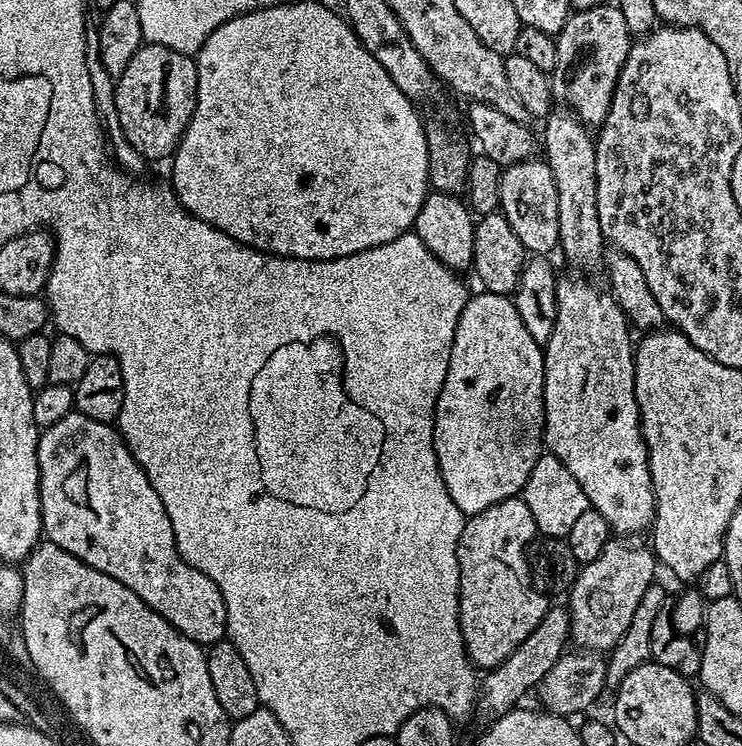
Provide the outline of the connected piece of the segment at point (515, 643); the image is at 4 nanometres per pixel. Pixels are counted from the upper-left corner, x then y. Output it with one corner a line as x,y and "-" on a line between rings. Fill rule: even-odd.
520,496
506,498
502,502
498,502
494,506
490,506
486,510
482,510
478,514
465,519
464,529
456,543
458,566
460,567
460,629
462,630
464,649
468,659
472,661
477,669
487,670
496,668
503,660
510,658
510,654
514,654
514,650
518,650
518,646
522,646
522,641
528,637
530,630
534,630
534,626
538,626
538,622
542,622
542,618
548,612
550,601
532,585
532,576
528,573
528,547
531,546
532,539
537,539
537,536
534,514
530,514
530,506
526,506
526,502

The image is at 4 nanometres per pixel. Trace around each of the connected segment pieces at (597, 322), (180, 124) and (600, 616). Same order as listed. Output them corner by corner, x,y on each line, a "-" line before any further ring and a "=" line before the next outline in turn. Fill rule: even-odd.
572,274
576,276
564,276
561,275
556,282
556,301
558,302
558,318
554,318
554,334
550,334
548,343
543,345
544,349
544,448
547,449
549,453
553,456
557,456
560,461
566,466
566,470
570,470
570,474
574,474
574,479
578,482
578,486
582,486
582,490
586,494
589,505
595,508
595,510
602,514
602,517
606,518
606,522
609,524
611,531
618,534
621,532
621,537
632,538
635,532
647,533
652,527
652,519
656,517
656,495
652,489
652,475
648,469
648,447
644,444
644,435
640,432
640,407
636,401
636,391
634,390
634,366
636,365
636,357
634,355
634,336
632,340
633,333
630,331
630,325
627,316
624,315
623,310
618,306
618,302
612,297
611,291
599,288
596,284
590,284
584,282
580,277
581,275
=
147,42
140,45
134,58
130,58
130,66
126,66
126,70
122,70
122,74
115,77
118,120
128,145
140,152
145,161
160,160
163,156
165,159
176,151
176,145
179,144
192,112
196,109
197,86
196,62
189,53
=
609,542
598,558
583,565
567,593
566,607
572,631
570,640
577,649
601,654
611,652
612,647
618,642
618,638
622,638
622,634
626,634
626,626
630,626
631,620
634,619
634,610
638,606
642,594
646,594
646,590
657,579
658,561
651,547
644,546
644,549
640,549
635,548
632,542
620,543
624,544

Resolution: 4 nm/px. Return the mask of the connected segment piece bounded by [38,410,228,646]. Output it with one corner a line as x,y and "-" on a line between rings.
78,411
69,412
62,422
43,429
38,442
40,467
40,522
42,532
51,543
62,546
74,558
118,578
122,586
134,590
166,622
174,625
186,638
201,646
211,646
225,639
228,631
226,602
206,574
181,558
174,542
174,526
162,506
162,498
150,486
150,478
125,446
124,439
112,424
86,418

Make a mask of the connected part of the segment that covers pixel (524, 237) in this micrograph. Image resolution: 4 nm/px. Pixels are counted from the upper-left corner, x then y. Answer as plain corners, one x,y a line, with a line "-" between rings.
529,158
517,164
509,164
501,171
499,211
503,212
506,222
510,222
510,230
518,234
518,242
522,242
525,253
552,254
552,251
557,251
560,243
558,190
554,186
554,174
550,174
550,166
543,159

